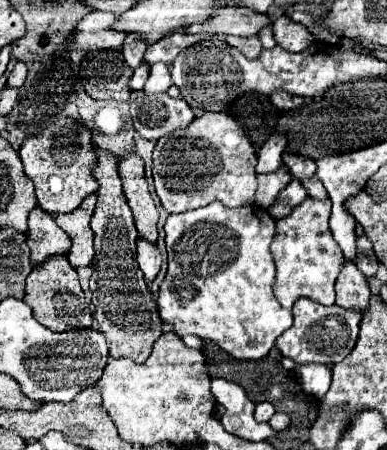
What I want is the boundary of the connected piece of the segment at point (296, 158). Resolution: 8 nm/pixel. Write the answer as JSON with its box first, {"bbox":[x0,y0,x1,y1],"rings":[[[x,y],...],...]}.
{"bbox":[283,155,315,179],"rings":[[[283,155],[283,165],[289,169],[289,175],[293,179],[307,179],[315,175],[315,161],[313,159],[305,159],[301,155]]]}

